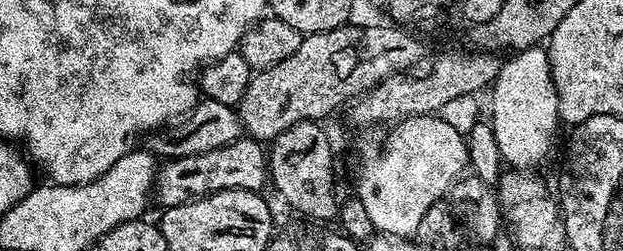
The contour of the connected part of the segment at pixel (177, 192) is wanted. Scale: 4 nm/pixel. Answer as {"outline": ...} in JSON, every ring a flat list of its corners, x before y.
{"outline":[[241,137,229,145,221,145,221,149,209,149,207,153,167,159,155,176,154,202,159,202,160,208,166,209,225,189,262,192,263,186,266,188,269,183,267,156,268,152,260,140]]}

